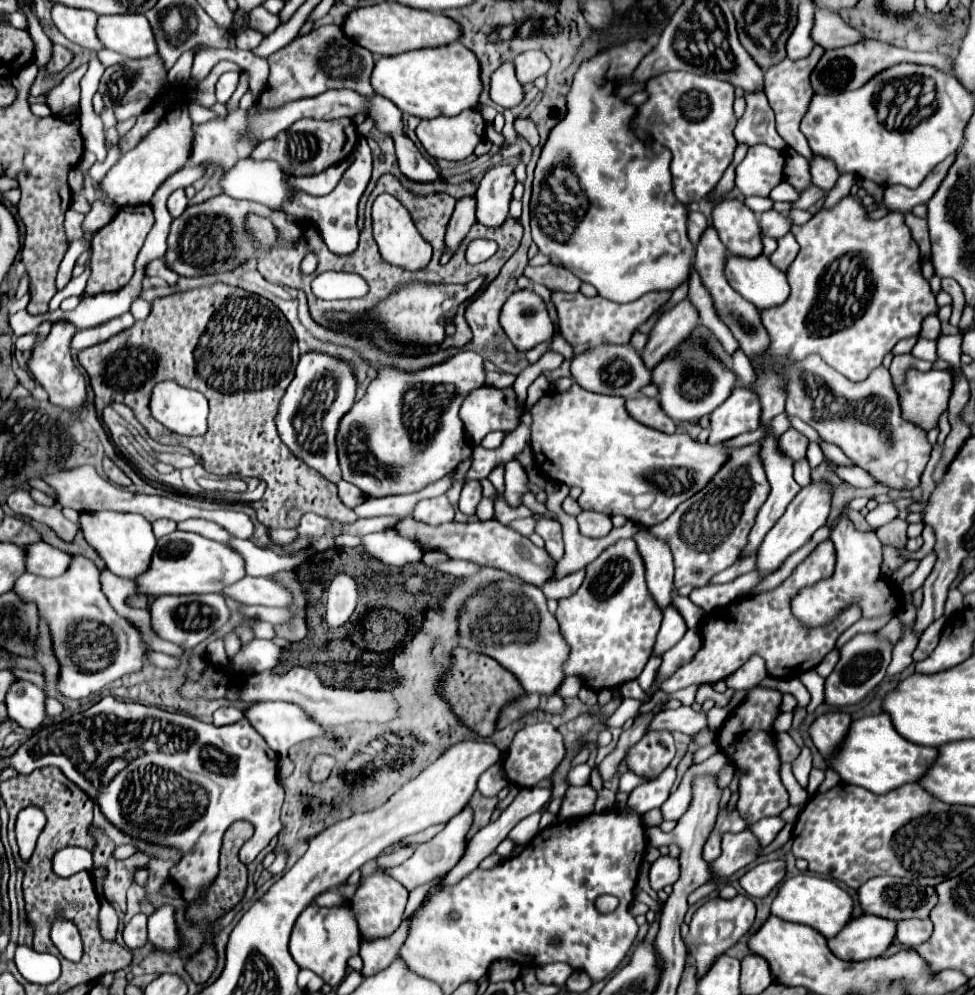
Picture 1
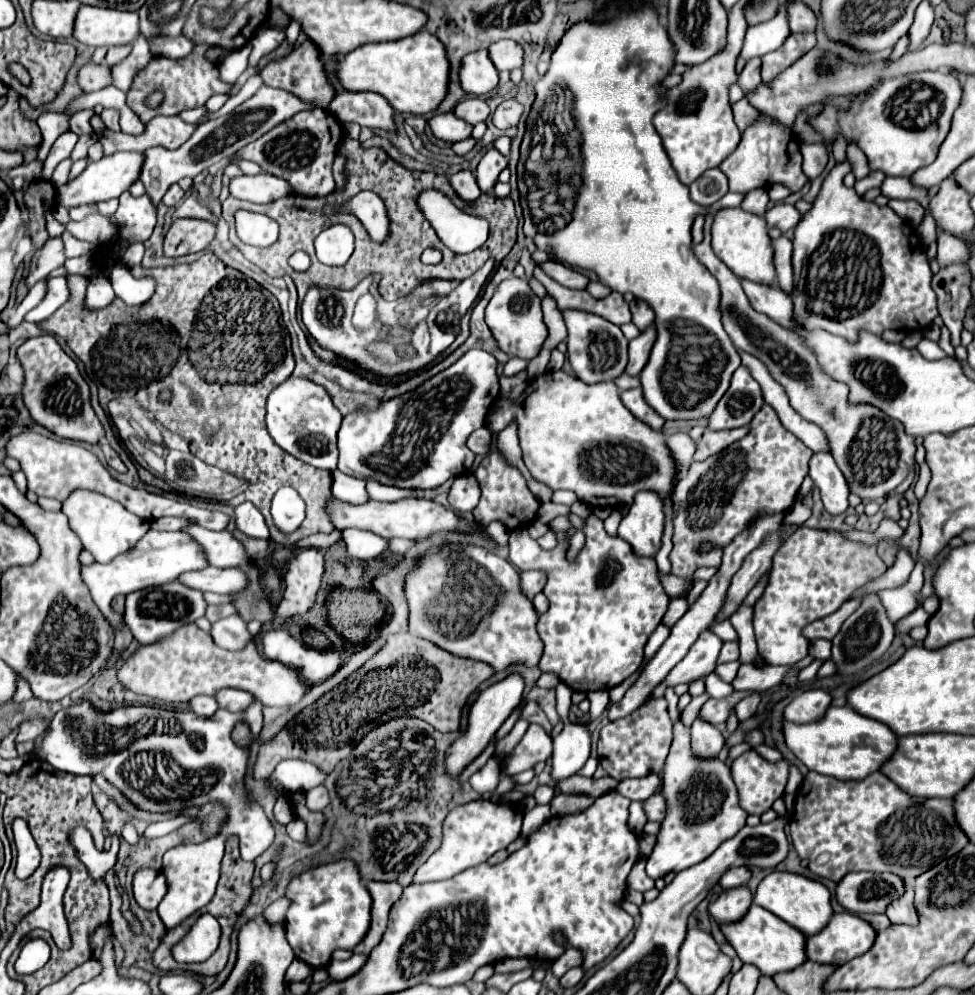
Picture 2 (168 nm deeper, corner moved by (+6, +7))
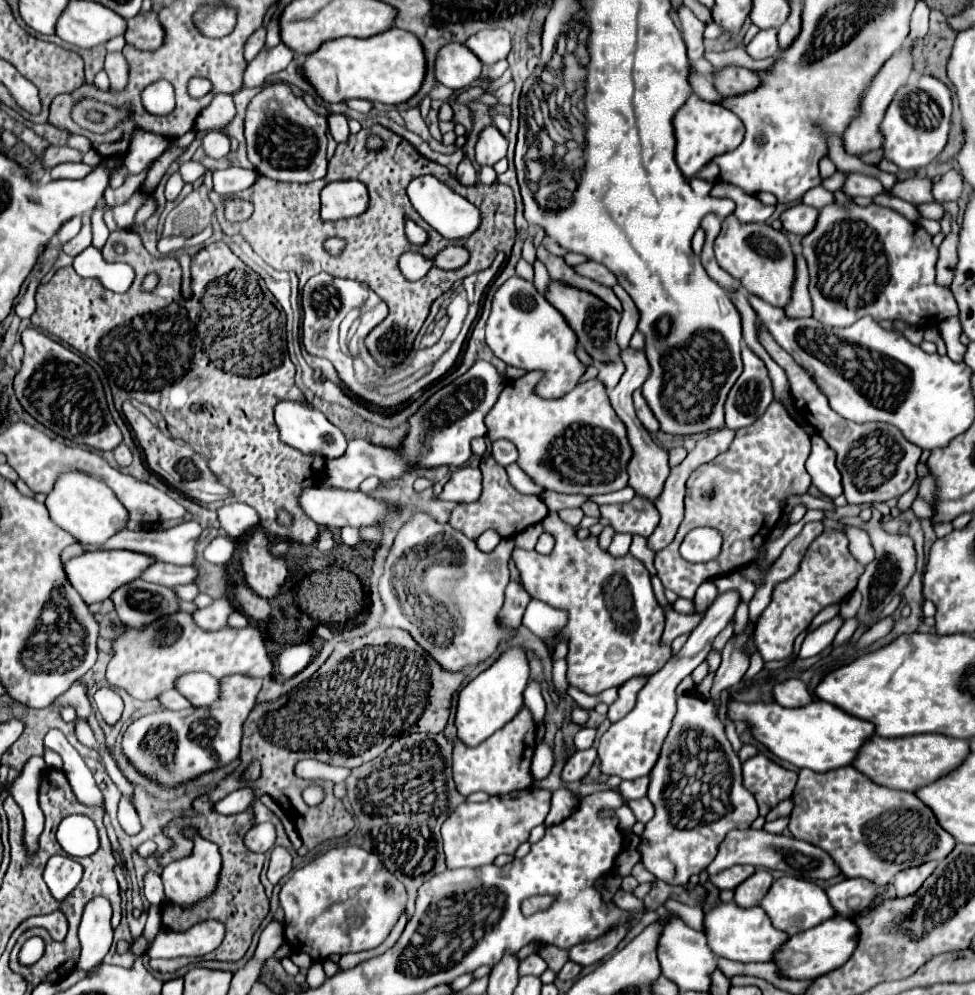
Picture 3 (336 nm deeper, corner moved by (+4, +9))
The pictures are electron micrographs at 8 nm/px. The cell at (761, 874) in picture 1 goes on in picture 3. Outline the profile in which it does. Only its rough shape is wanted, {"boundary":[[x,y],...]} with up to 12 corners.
{"boundary":[[732,866],[710,882],[718,890],[734,890],[752,872],[754,866]]}

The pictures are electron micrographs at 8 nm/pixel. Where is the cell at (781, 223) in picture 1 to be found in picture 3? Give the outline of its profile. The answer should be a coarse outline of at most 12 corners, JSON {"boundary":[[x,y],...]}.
{"boundary":[[802,202],[784,210],[784,230],[810,234],[818,210]]}

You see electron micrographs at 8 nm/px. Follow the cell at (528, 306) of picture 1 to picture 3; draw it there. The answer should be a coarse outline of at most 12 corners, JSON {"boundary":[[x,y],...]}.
{"boundary":[[520,276],[494,294],[488,348],[544,372],[562,398],[584,374],[566,318]]}

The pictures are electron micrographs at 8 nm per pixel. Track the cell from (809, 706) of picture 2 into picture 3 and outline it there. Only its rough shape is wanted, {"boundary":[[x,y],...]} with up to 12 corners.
{"boundary":[[798,678],[774,684],[772,696],[780,706],[798,708],[812,702]]}

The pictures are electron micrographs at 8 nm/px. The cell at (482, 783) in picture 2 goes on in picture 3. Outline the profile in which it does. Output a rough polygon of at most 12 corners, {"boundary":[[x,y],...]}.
{"boundary":[[526,706],[478,746],[452,746],[462,796],[530,788],[536,722]]}

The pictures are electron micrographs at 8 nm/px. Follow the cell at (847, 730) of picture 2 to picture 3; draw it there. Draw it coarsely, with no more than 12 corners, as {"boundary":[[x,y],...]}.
{"boundary":[[812,700],[730,702],[796,768],[850,766],[874,724]]}

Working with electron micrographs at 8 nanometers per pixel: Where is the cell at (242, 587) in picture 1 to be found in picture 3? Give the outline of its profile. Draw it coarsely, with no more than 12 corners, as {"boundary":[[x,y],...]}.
{"boundary":[[154,562],[140,574],[160,586],[192,584],[194,566]]}

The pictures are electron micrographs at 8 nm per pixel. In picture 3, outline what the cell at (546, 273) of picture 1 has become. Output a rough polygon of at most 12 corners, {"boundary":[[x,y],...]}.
{"boundary":[[598,262],[576,266],[582,276],[610,286],[618,284],[606,266]]}

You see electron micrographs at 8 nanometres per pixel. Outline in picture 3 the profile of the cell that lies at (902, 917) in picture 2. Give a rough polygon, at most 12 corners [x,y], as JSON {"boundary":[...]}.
{"boundary":[[938,862],[908,868],[894,878],[896,896],[914,894]]}

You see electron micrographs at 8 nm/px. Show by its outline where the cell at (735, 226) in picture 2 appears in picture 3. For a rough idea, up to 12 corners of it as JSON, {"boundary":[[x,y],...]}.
{"boundary":[[724,218],[720,268],[748,294],[790,302],[796,254],[768,224]]}

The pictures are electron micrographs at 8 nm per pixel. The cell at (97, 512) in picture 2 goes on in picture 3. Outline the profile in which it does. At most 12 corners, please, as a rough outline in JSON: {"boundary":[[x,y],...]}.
{"boundary":[[64,472],[46,496],[56,526],[84,544],[126,528],[116,494]]}

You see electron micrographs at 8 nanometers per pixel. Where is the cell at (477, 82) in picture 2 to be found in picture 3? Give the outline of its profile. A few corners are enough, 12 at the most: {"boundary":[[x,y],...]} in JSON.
{"boundary":[[450,42],[434,60],[434,78],[452,90],[470,88],[482,64]]}

